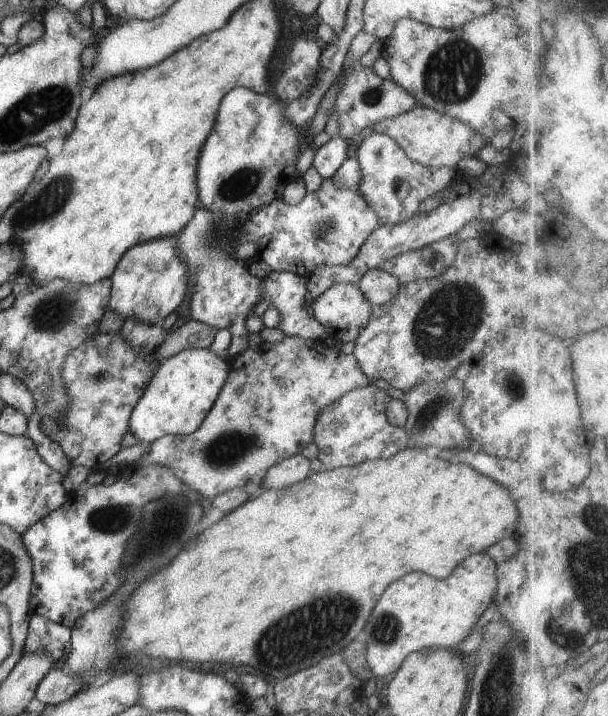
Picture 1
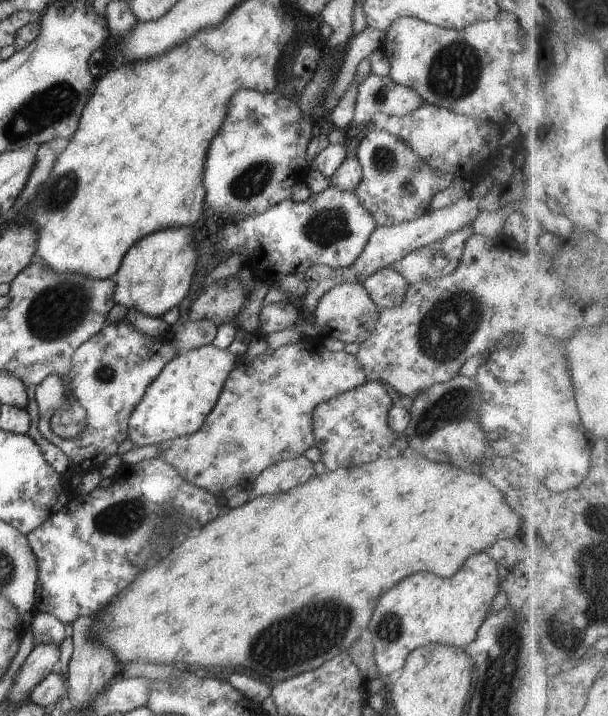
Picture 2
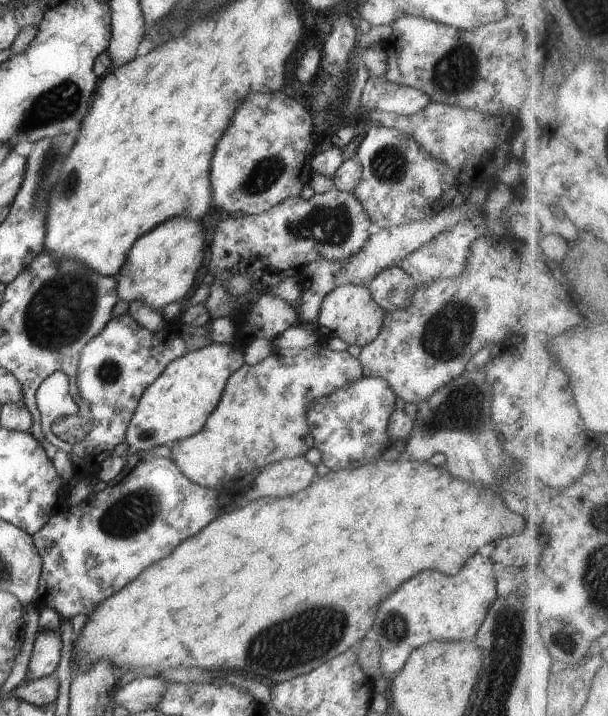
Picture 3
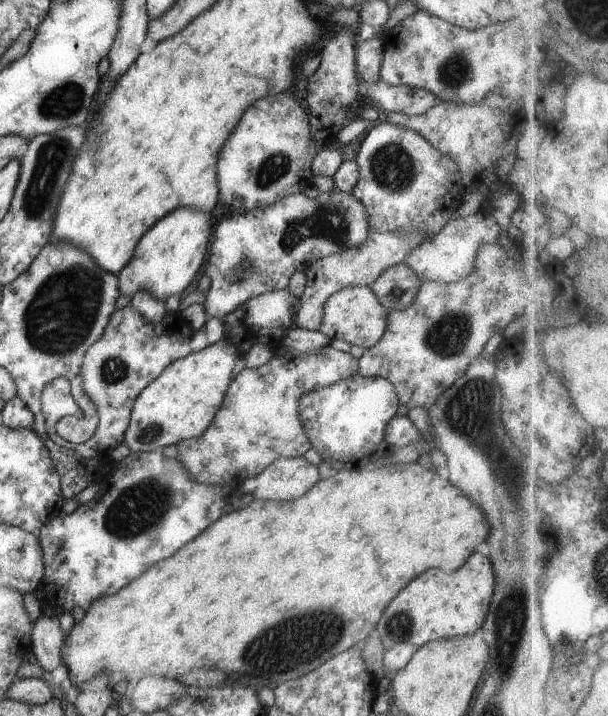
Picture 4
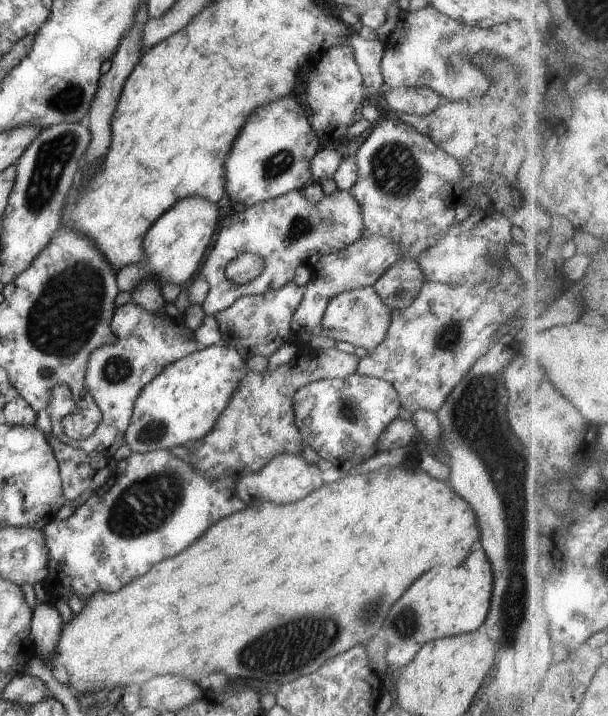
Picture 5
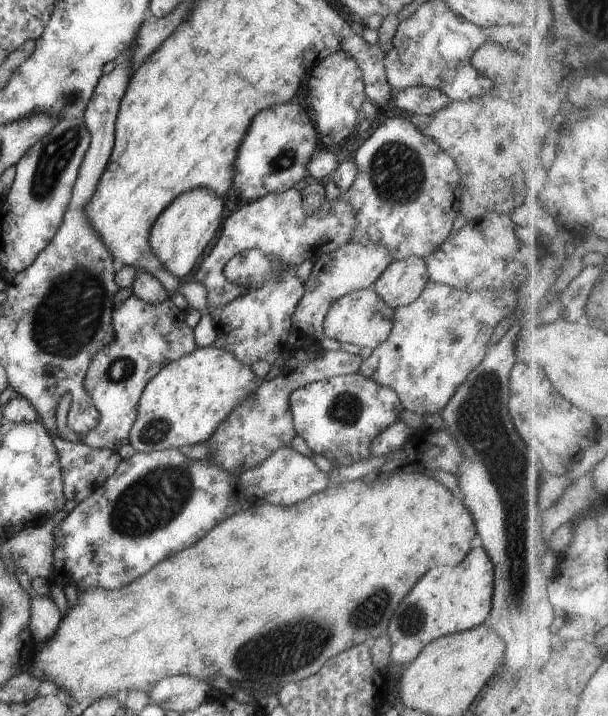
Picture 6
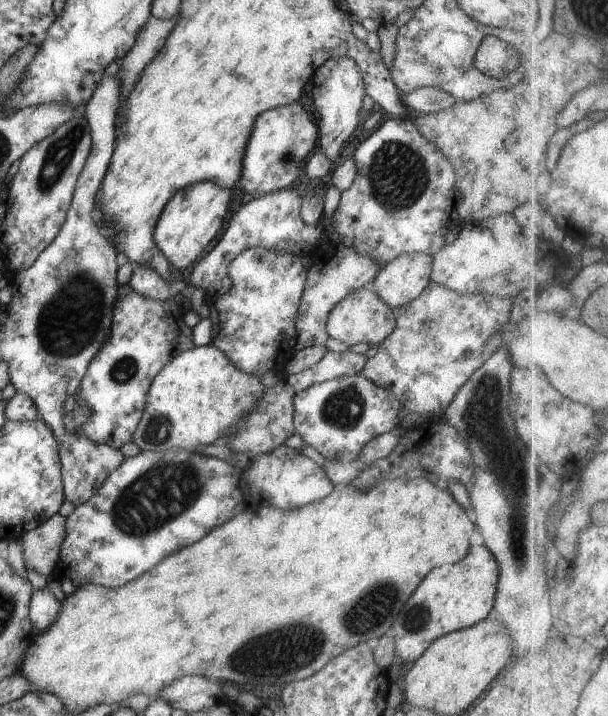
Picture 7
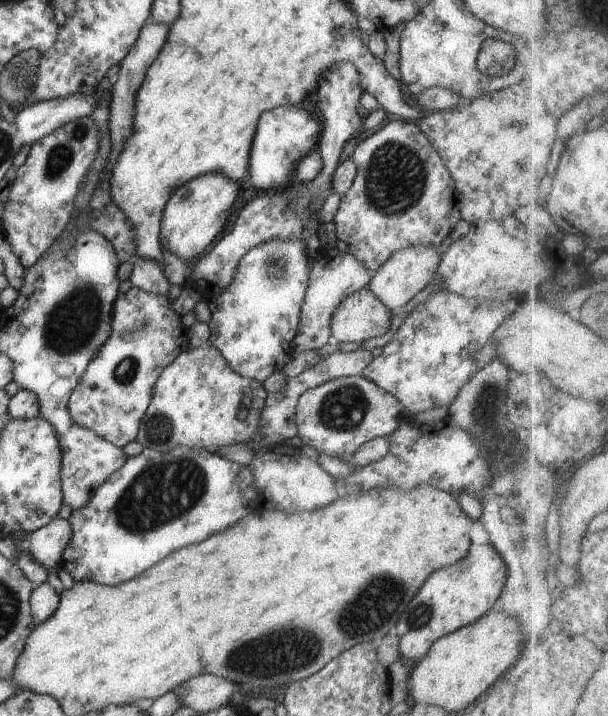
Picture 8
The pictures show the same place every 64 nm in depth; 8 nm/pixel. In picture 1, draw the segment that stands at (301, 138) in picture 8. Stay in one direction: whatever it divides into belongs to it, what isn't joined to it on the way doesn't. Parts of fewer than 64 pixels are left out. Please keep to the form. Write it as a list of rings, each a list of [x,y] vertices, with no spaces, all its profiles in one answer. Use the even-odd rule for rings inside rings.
[[[236,88],[232,92],[228,92],[224,98],[222,98],[222,104],[220,104],[216,117],[215,125],[212,127],[212,132],[208,135],[206,142],[203,144],[201,155],[199,156],[199,162],[197,163],[197,187],[199,188],[199,202],[202,208],[208,209],[213,213],[220,214],[240,214],[240,212],[246,212],[246,214],[252,214],[256,210],[260,210],[263,206],[270,204],[273,200],[282,198],[282,193],[286,184],[293,180],[294,177],[286,175],[284,169],[285,163],[290,160],[292,164],[298,160],[298,156],[301,154],[301,138],[306,132],[306,127],[300,128],[296,123],[289,121],[289,118],[285,115],[285,105],[276,95],[272,92],[258,94],[256,91],[247,88]]]

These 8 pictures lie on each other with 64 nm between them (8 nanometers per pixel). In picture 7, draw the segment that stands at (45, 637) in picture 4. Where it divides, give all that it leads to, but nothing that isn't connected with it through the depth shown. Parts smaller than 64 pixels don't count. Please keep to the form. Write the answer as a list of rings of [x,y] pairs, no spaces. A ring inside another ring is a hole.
[[[47,587],[31,594],[28,623],[33,626],[36,634],[46,630],[56,620],[60,607],[61,602]]]

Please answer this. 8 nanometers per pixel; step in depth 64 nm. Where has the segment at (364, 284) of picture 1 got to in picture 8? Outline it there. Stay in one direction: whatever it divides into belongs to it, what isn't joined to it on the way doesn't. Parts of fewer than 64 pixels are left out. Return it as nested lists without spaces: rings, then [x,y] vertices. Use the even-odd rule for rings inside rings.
[[[442,241],[439,245],[412,245],[397,250],[373,274],[367,287],[390,312],[399,312],[418,292],[431,284],[437,274],[441,254],[446,248],[447,241]]]

